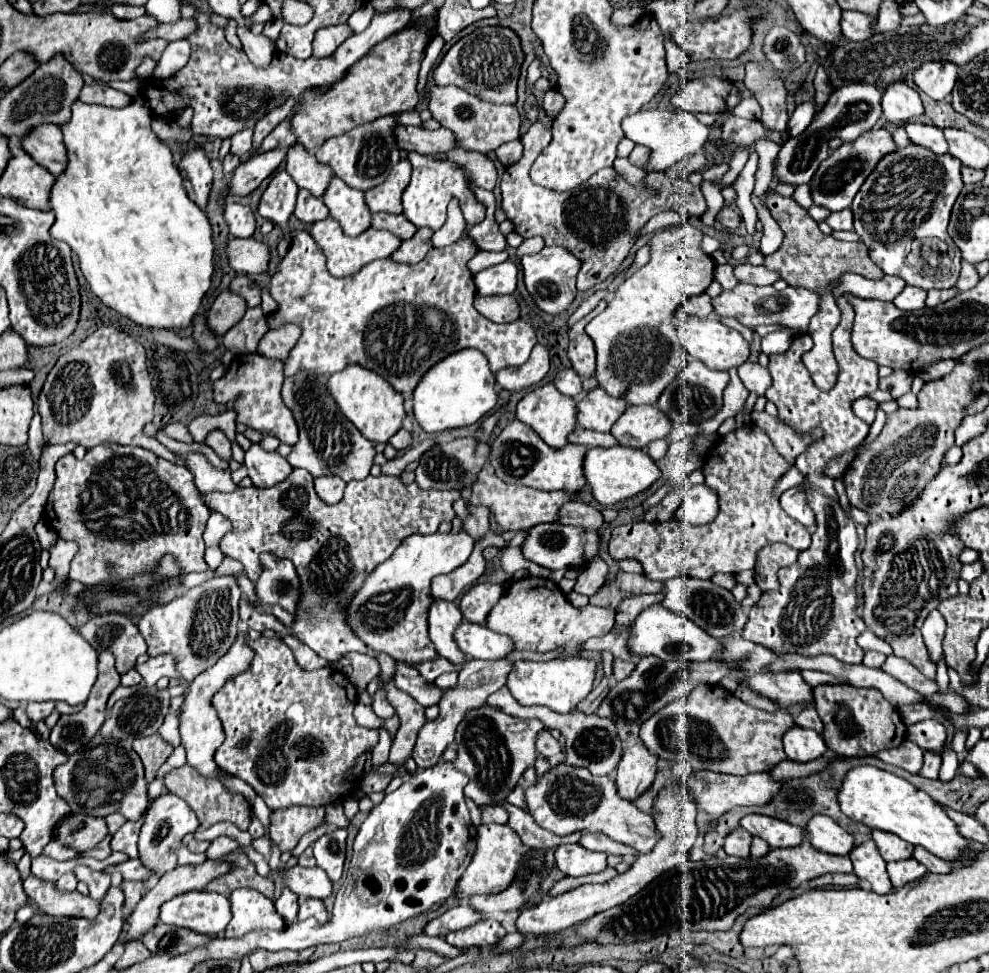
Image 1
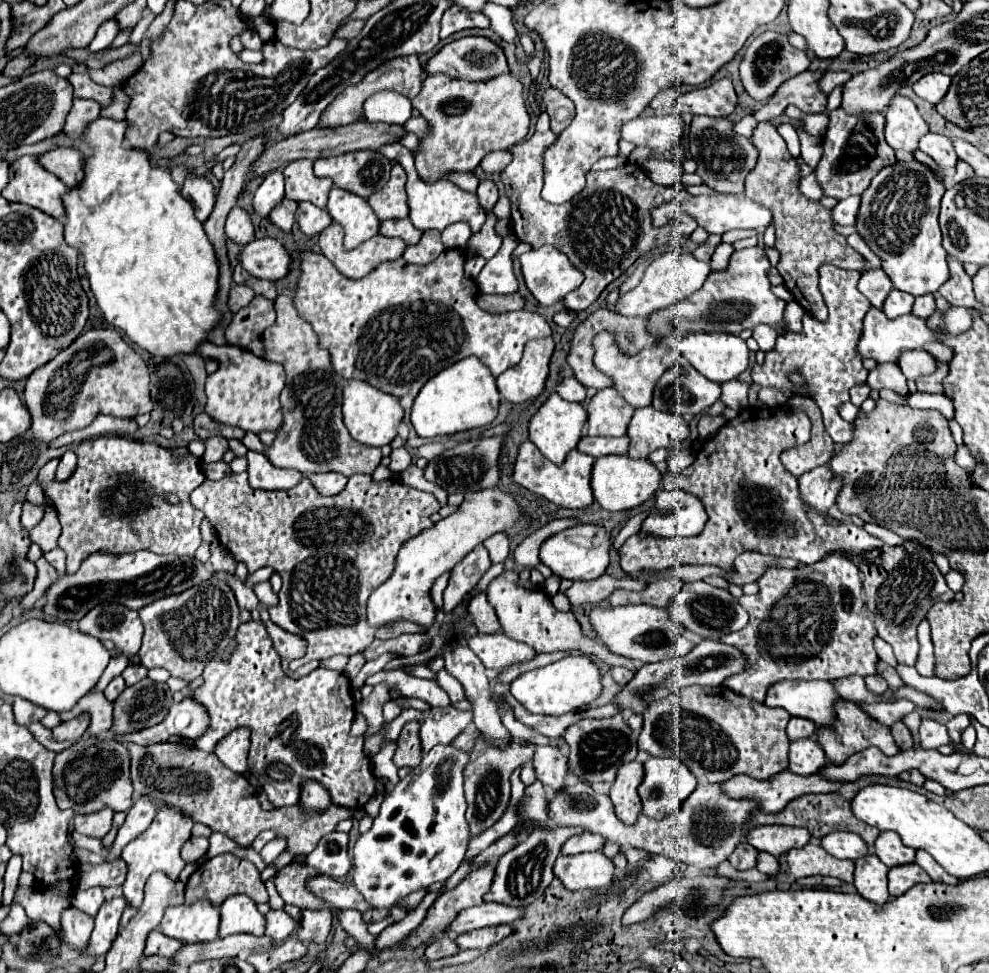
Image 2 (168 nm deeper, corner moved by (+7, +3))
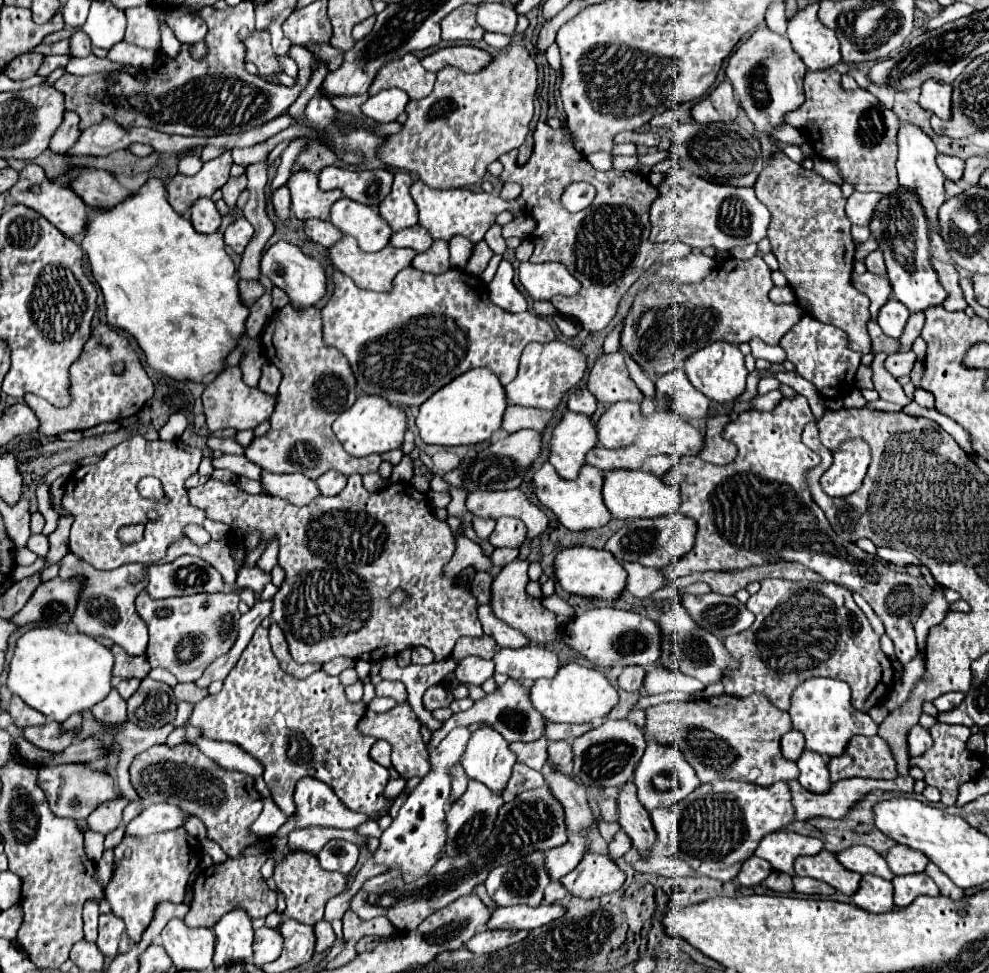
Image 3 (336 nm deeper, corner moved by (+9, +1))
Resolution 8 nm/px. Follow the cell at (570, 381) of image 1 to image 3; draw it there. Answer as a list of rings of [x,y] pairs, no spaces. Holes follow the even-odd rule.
[[[576,389],[570,397],[568,397],[568,409],[582,413],[582,415],[592,415],[596,411],[596,397],[586,389]]]

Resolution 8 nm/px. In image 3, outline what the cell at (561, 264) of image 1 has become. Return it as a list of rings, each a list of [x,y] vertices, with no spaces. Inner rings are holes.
[[[520,263],[520,283],[534,301],[550,301],[554,295],[576,295],[580,281],[576,281],[562,263]]]

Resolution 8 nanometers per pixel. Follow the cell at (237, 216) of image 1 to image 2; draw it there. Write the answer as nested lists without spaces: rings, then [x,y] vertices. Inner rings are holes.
[[[234,207],[230,211],[228,221],[226,221],[226,235],[240,247],[254,241],[254,227],[252,227],[252,221],[244,209]]]

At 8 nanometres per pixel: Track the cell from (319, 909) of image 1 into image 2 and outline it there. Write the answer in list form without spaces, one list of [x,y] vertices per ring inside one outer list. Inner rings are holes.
[[[320,909],[320,911],[302,911],[302,921],[298,925],[298,937],[304,943],[326,943],[326,937],[332,929],[332,911]]]

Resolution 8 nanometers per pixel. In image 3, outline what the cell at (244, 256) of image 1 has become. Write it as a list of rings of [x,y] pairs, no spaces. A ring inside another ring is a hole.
[[[278,241],[276,245],[264,251],[260,259],[260,273],[266,275],[276,287],[286,291],[292,303],[302,305],[302,307],[314,305],[326,291],[326,275],[324,275],[322,265],[316,259],[306,257],[296,245],[286,243],[286,241]]]

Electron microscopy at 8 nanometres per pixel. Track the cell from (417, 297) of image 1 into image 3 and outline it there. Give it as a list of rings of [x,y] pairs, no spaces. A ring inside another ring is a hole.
[[[406,267],[394,277],[392,289],[384,293],[364,291],[340,271],[332,273],[332,283],[334,291],[328,303],[320,309],[324,343],[344,353],[356,377],[356,385],[362,393],[380,395],[398,407],[420,407],[432,393],[436,393],[440,387],[472,367],[486,367],[500,379],[502,385],[508,385],[516,377],[518,359],[526,343],[554,341],[554,329],[544,317],[530,311],[502,311],[488,299],[486,283],[480,277],[472,277],[470,283],[468,273],[456,267],[448,269],[442,275],[432,275],[416,271],[414,267]]]

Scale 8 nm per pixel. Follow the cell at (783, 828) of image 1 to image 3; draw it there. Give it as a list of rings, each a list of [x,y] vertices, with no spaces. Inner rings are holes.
[[[774,831],[760,841],[754,853],[766,859],[774,871],[794,875],[792,871],[794,859],[798,855],[816,855],[820,849],[822,849],[822,841],[816,837],[800,835],[794,831]]]

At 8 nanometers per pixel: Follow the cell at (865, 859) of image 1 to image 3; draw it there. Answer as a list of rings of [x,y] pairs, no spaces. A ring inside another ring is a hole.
[[[864,875],[858,891],[852,895],[852,903],[870,913],[892,911],[892,883],[876,875]]]

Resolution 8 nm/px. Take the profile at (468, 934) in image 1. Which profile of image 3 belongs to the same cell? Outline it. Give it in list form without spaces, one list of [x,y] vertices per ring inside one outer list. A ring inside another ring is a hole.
[[[480,931],[470,941],[466,941],[464,947],[470,949],[474,955],[486,955],[522,941],[526,935],[528,931]]]

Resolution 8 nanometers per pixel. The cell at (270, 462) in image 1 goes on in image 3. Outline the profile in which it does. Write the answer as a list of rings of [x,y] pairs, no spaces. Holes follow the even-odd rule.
[[[262,469],[260,483],[266,495],[286,499],[294,505],[306,505],[316,495],[320,495],[316,483],[300,473],[288,473],[288,475],[276,475]]]

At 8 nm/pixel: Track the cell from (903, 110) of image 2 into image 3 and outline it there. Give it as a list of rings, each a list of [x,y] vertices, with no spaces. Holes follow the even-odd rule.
[[[900,123],[898,129],[898,181],[902,187],[916,189],[920,201],[924,203],[924,213],[928,215],[930,227],[938,227],[938,207],[944,203],[944,175],[936,165],[936,145],[934,141],[914,123]]]

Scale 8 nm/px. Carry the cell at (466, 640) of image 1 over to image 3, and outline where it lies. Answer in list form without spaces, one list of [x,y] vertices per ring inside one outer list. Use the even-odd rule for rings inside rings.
[[[534,643],[520,649],[498,647],[492,661],[496,665],[496,673],[504,673],[508,677],[526,677],[532,681],[556,675],[560,667],[554,651]]]

